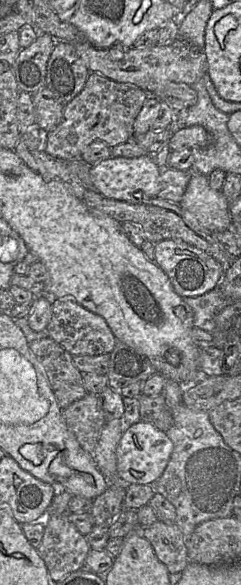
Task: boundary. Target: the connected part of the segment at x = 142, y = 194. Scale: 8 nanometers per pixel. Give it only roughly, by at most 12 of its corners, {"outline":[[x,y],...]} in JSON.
{"outline":[[150,154],[92,165],[102,196],[132,203],[157,197]]}

